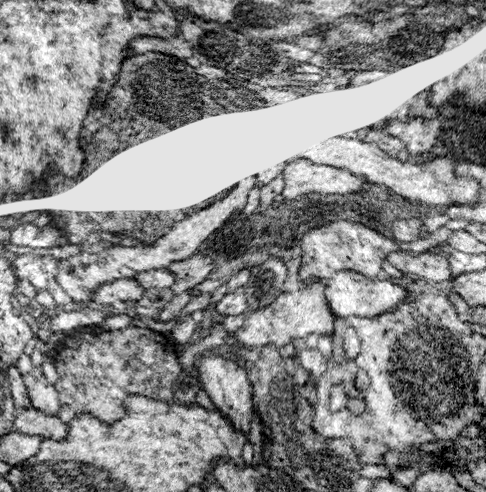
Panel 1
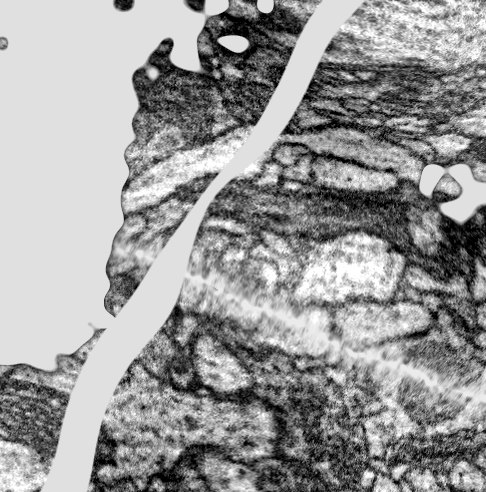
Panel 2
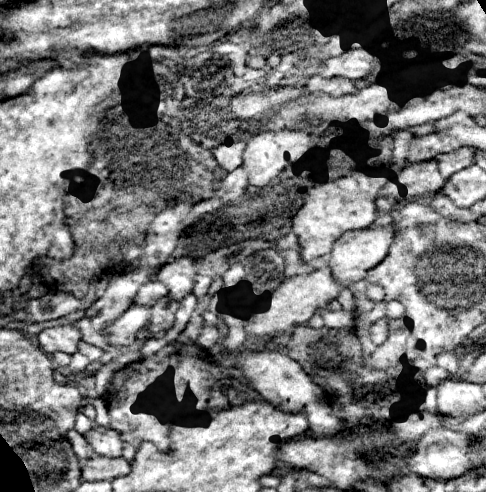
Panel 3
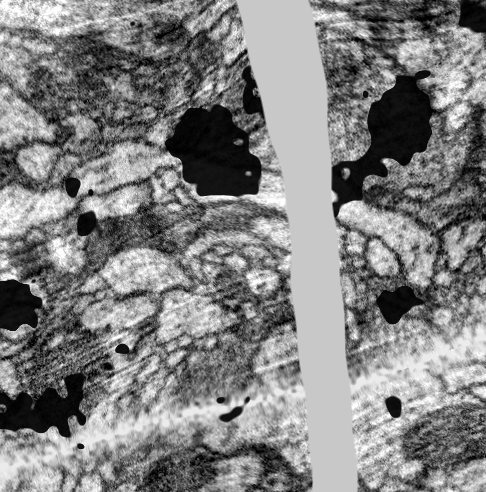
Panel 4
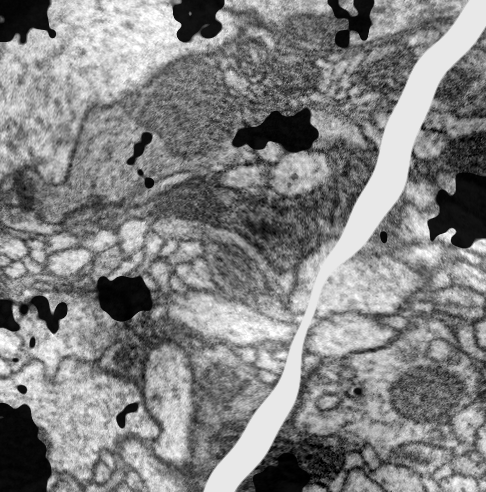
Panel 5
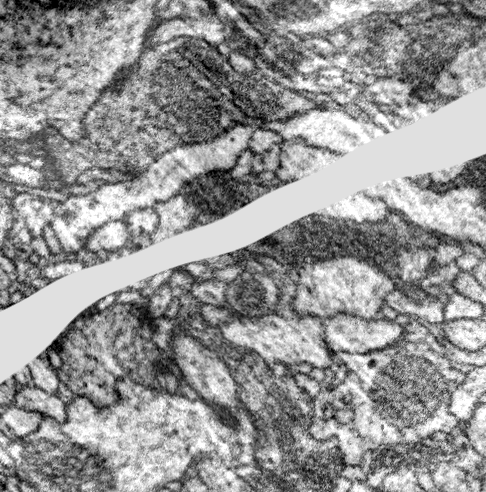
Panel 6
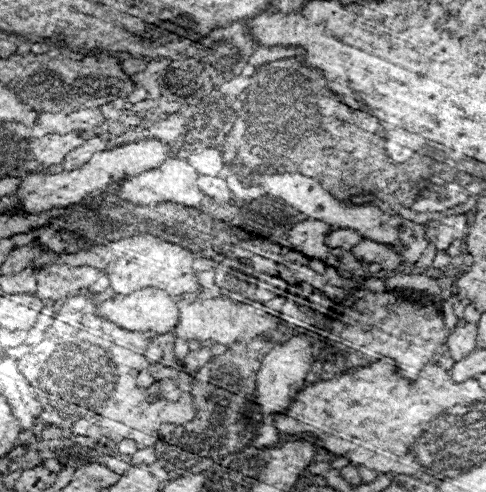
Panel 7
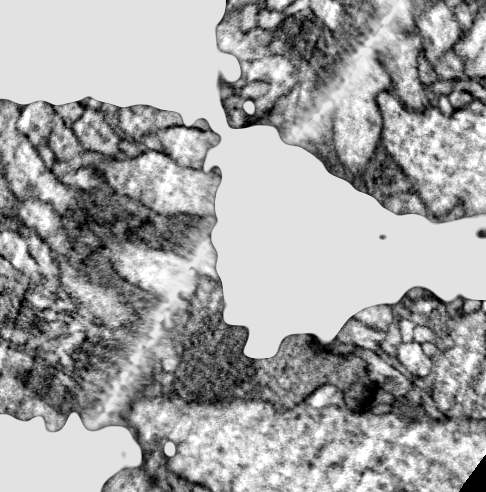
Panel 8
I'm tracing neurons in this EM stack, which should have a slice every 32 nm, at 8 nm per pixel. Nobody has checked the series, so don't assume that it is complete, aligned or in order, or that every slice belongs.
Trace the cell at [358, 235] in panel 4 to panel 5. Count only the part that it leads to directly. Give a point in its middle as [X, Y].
[102, 241]

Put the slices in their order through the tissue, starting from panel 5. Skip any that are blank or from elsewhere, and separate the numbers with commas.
5, 8, 3, 7, 1, 6, 2, 4

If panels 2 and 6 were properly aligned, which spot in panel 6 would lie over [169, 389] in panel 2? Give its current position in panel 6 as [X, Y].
[164, 396]

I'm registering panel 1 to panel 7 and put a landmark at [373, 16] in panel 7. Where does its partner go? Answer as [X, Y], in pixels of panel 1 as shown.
[66, 9]

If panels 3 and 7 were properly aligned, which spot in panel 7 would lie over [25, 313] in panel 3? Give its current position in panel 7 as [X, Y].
[463, 191]

